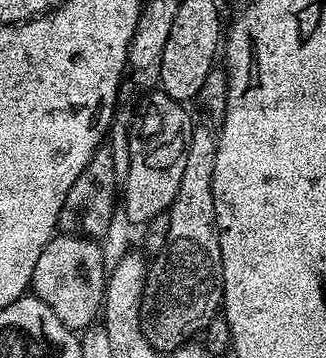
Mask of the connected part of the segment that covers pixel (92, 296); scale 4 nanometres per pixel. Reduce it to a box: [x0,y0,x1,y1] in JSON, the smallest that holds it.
[30,235,108,331]

